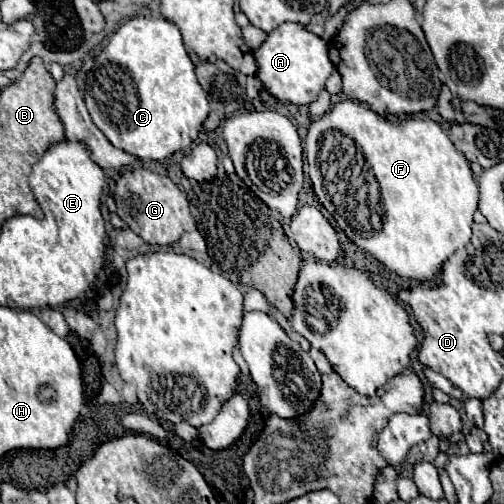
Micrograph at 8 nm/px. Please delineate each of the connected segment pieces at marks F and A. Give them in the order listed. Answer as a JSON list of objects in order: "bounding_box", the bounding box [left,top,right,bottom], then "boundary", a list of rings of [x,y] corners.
[{"bounding_box":[307,100,479,280],"boundary":[[[341,100],[311,124],[307,134],[307,162],[315,194],[319,196],[321,204],[333,214],[343,232],[361,250],[369,252],[403,278],[427,280],[435,276],[441,264],[457,248],[465,248],[471,240],[471,224],[477,210],[479,186],[473,180],[473,172],[463,152],[453,146],[453,142],[437,122],[423,114],[379,116],[367,104]]]},{"bounding_box":[253,22,333,106],"boundary":[[[285,22],[277,26],[267,40],[253,52],[257,62],[257,78],[263,88],[277,100],[291,102],[295,106],[307,106],[317,100],[317,94],[325,88],[325,80],[333,72],[333,64],[327,54],[327,42],[315,34],[311,34],[301,24]]]}]

